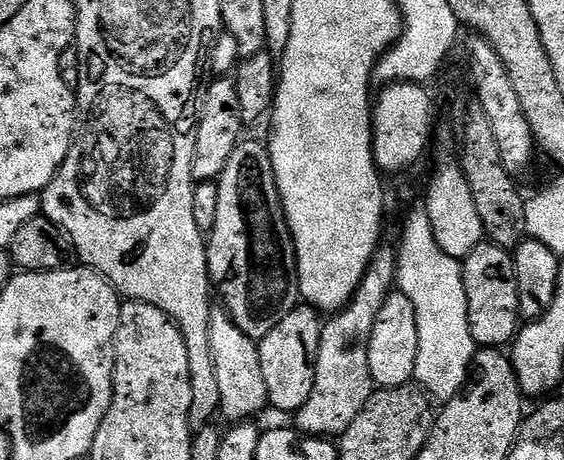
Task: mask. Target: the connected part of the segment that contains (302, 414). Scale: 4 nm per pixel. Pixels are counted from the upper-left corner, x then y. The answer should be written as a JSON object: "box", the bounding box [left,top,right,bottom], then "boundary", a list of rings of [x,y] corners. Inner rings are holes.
{"box":[294,245,397,436],"boundary":[[[380,245],[375,257],[367,266],[367,275],[361,280],[350,302],[342,310],[332,313],[328,317],[331,319],[323,322],[313,392],[309,392],[309,400],[305,400],[305,404],[294,415],[294,425],[302,433],[316,436],[342,434],[349,428],[349,424],[353,424],[361,408],[365,408],[365,404],[371,398],[373,383],[367,349],[373,324],[377,320],[377,312],[381,312],[381,304],[385,304],[396,285],[396,257],[397,250],[394,245]]]}

